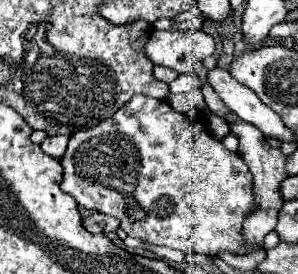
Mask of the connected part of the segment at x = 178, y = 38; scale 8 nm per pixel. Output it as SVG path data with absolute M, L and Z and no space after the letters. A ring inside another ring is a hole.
M153 31L147 45L145 45L145 53L147 57L155 63L155 65L165 65L175 69L177 73L197 73L201 79L201 91L205 95L205 103L207 107L217 113L219 117L225 117L229 113L229 109L225 107L225 103L219 99L219 95L213 91L213 87L207 83L207 69L203 65L205 57L211 57L215 53L215 39L209 33L203 31Z

